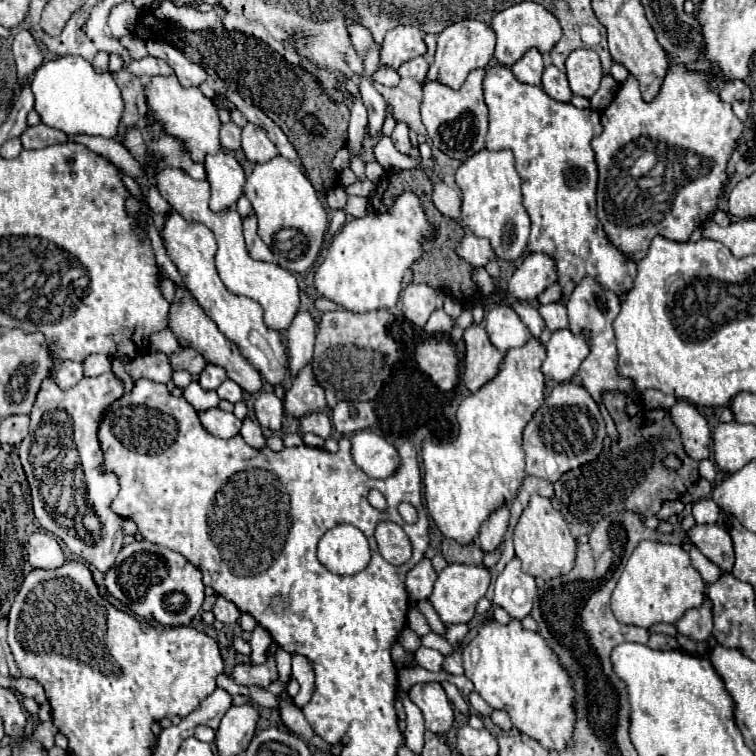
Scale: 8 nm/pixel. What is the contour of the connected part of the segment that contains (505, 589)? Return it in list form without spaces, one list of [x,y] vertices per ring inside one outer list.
[[[512,558],[494,584],[494,604],[502,606],[512,618],[522,620],[530,614],[536,598],[536,582],[522,572],[520,560]]]

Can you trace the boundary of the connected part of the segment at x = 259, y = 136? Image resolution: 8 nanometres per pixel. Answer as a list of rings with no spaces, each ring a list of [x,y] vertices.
[[[250,122],[242,128],[242,150],[250,162],[268,162],[278,156],[278,150],[266,132]]]

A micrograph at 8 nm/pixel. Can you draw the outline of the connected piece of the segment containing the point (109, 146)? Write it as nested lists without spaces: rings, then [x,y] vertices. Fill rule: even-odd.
[[[82,134],[70,136],[70,140],[84,144],[92,152],[104,156],[106,160],[110,160],[114,166],[122,168],[132,178],[144,176],[144,170],[140,168],[140,164],[134,160],[134,156],[118,140],[106,140],[106,138],[100,138],[100,136],[82,136]]]

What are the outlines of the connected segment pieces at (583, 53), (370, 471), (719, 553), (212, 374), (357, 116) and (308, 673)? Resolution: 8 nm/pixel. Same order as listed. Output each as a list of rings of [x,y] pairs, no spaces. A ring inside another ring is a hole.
[[[586,48],[574,50],[566,60],[566,76],[572,94],[592,98],[602,80],[602,66],[598,54]]]
[[[360,430],[350,438],[350,444],[354,464],[370,478],[388,478],[400,466],[398,450],[388,444],[379,432]]]
[[[696,524],[686,534],[706,558],[710,558],[714,564],[718,564],[726,572],[732,570],[734,548],[732,548],[730,532],[726,528],[720,528],[718,524],[702,524],[702,526]]]
[[[208,364],[208,366],[200,372],[198,382],[200,382],[200,386],[202,386],[204,390],[216,390],[226,378],[228,378],[228,376],[226,376],[226,370],[222,370],[220,366]]]
[[[351,79],[343,82],[346,90],[352,94],[352,110],[350,110],[350,128],[348,128],[348,144],[346,148],[350,150],[350,154],[360,156],[362,142],[366,136],[366,108],[362,106],[360,94],[358,94],[358,84],[354,84]]]
[[[300,654],[292,656],[292,678],[300,684],[300,692],[294,696],[294,704],[302,708],[304,704],[310,702],[314,692],[314,670],[306,656]]]

